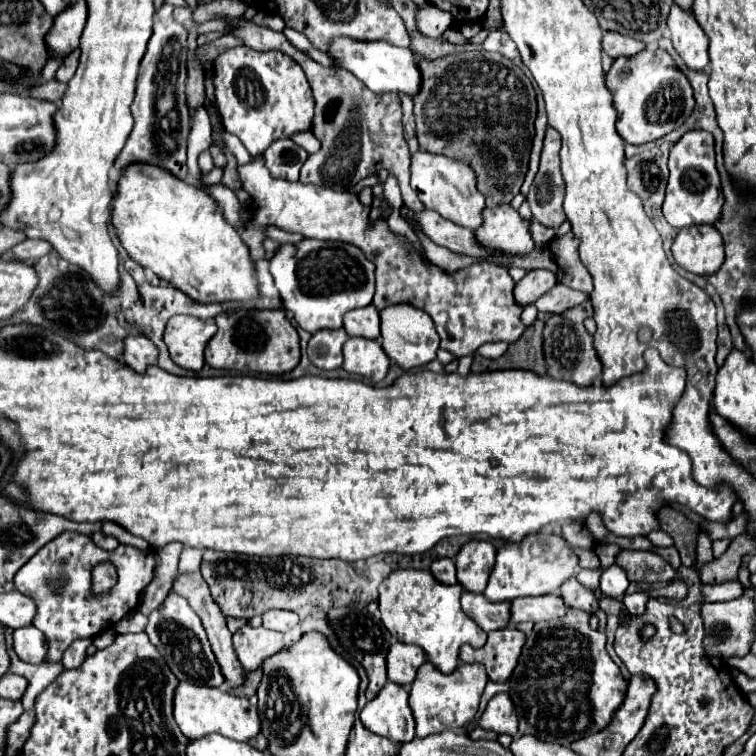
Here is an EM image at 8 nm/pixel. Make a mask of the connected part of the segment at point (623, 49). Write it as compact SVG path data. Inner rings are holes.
M604 32L602 38L602 50L610 56L610 58L618 58L618 56L628 56L628 54L636 54L640 50L644 50L646 44L640 40L634 40L630 36L622 36L616 32Z

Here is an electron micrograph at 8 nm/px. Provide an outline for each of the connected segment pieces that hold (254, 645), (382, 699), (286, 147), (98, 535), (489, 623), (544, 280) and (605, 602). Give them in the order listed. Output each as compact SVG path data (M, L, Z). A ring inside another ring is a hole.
M242 626L240 630L234 632L232 636L234 650L238 654L238 660L246 672L258 670L262 660L276 654L280 648L284 648L282 634L266 628L252 628L252 626Z
M388 682L378 696L364 706L360 720L374 734L398 744L410 742L416 736L412 710L408 706L408 690L394 682Z
M276 140L266 152L264 152L264 160L266 160L266 168L270 170L270 174L274 174L276 178L284 178L288 182L296 182L302 164L306 162L308 154L296 146L292 140Z
M96 532L92 536L92 540L102 548L102 550L114 550L120 542L116 540L116 538L112 538L112 536L105 536L101 532Z
M462 594L462 610L484 632L502 630L510 622L510 602L488 602L482 594Z
M530 270L526 276L516 284L514 297L518 304L527 306L535 303L540 296L556 286L556 274L550 270Z
M602 598L600 600L600 608L606 612L606 614L620 614L624 610L624 606L618 602L618 600L612 600L612 598Z

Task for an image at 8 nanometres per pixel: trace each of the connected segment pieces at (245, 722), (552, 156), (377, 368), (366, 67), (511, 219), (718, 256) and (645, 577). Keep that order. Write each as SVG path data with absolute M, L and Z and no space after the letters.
M180 682L174 694L174 718L190 740L198 740L208 734L222 734L238 742L248 742L260 734L260 718L256 706L252 706L248 698L228 694L224 688L204 688Z
M548 128L540 158L540 170L528 194L534 220L552 228L558 228L566 220L564 210L560 210L564 198L564 180L560 178L558 152L560 152L560 136L552 128Z
M352 336L344 344L342 368L366 378L372 376L372 382L380 382L390 368L390 358L384 354L382 346L376 340Z
M336 38L336 42L332 42L330 56L338 66L350 70L358 80L362 80L376 94L402 92L414 98L420 92L420 68L410 48L398 48L388 42L356 42L348 38Z
M498 204L494 208L484 210L484 226L476 230L476 238L480 238L480 242L488 242L488 246L496 246L496 250L508 250L510 254L524 254L534 248L530 224L532 220L522 218L518 210L514 210L510 204Z
M696 224L678 232L672 254L684 270L698 276L710 276L716 274L724 262L724 242L712 224Z
M620 550L616 556L616 564L626 570L630 582L672 582L678 578L676 570L670 568L654 552L640 552L640 550Z

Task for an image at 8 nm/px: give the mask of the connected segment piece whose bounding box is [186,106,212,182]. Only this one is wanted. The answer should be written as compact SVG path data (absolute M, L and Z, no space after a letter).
M198 106L194 110L192 116L192 130L188 136L187 142L187 161L188 176L197 182L200 181L202 172L198 168L198 154L202 150L208 150L208 146L212 144L212 136L210 136L210 118L204 106Z

